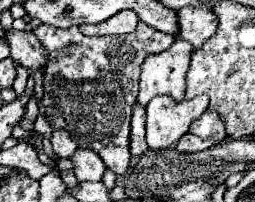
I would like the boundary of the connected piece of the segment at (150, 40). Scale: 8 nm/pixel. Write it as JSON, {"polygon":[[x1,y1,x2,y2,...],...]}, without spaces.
{"polygon":[[143,21,129,35,87,37,79,31,79,27,57,29,43,23,33,29,33,35,43,43,43,49,47,51,47,63,45,63,45,75,43,75,45,93,41,103,49,103,49,115,45,115,49,119,49,125,53,129,67,129,73,141,83,141,83,145,95,151,105,161,107,169,111,169,115,175,127,175,131,169,129,127,131,127,133,103,139,89,141,65,149,55,169,49,175,37,169,33,151,29]]}

